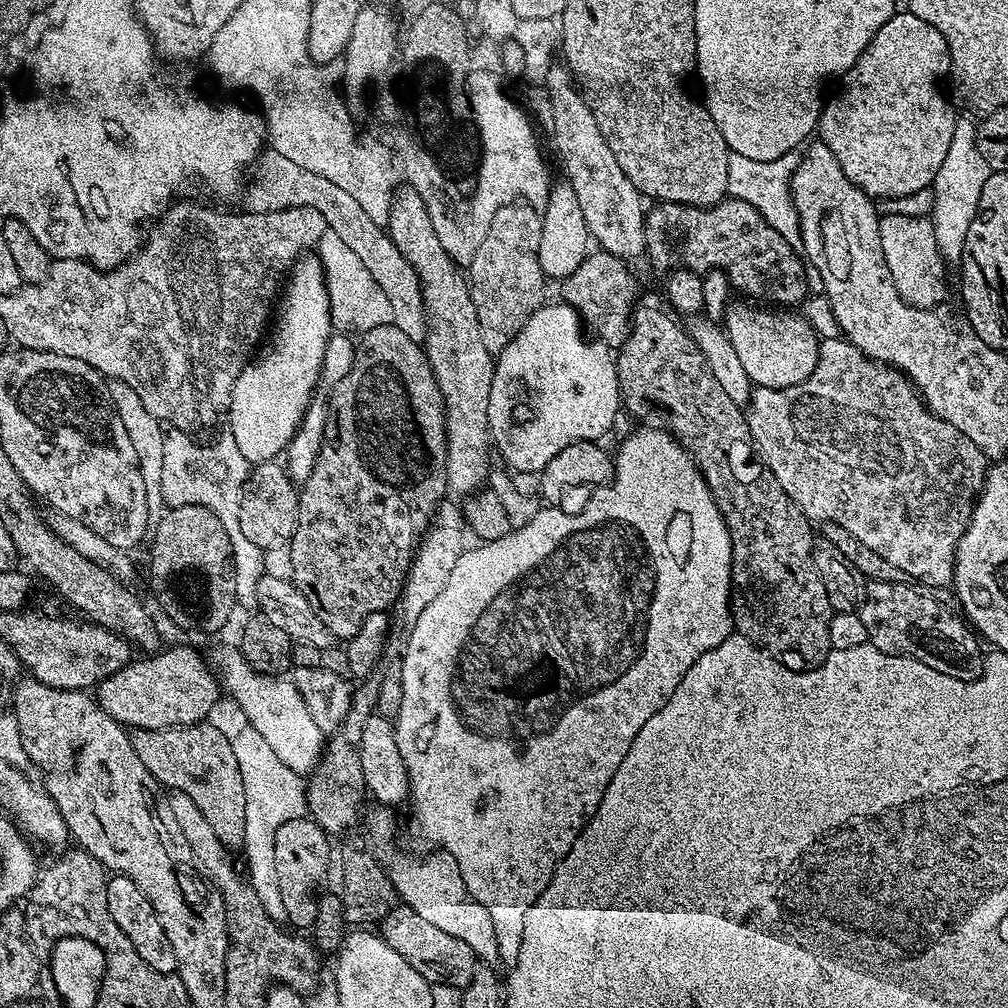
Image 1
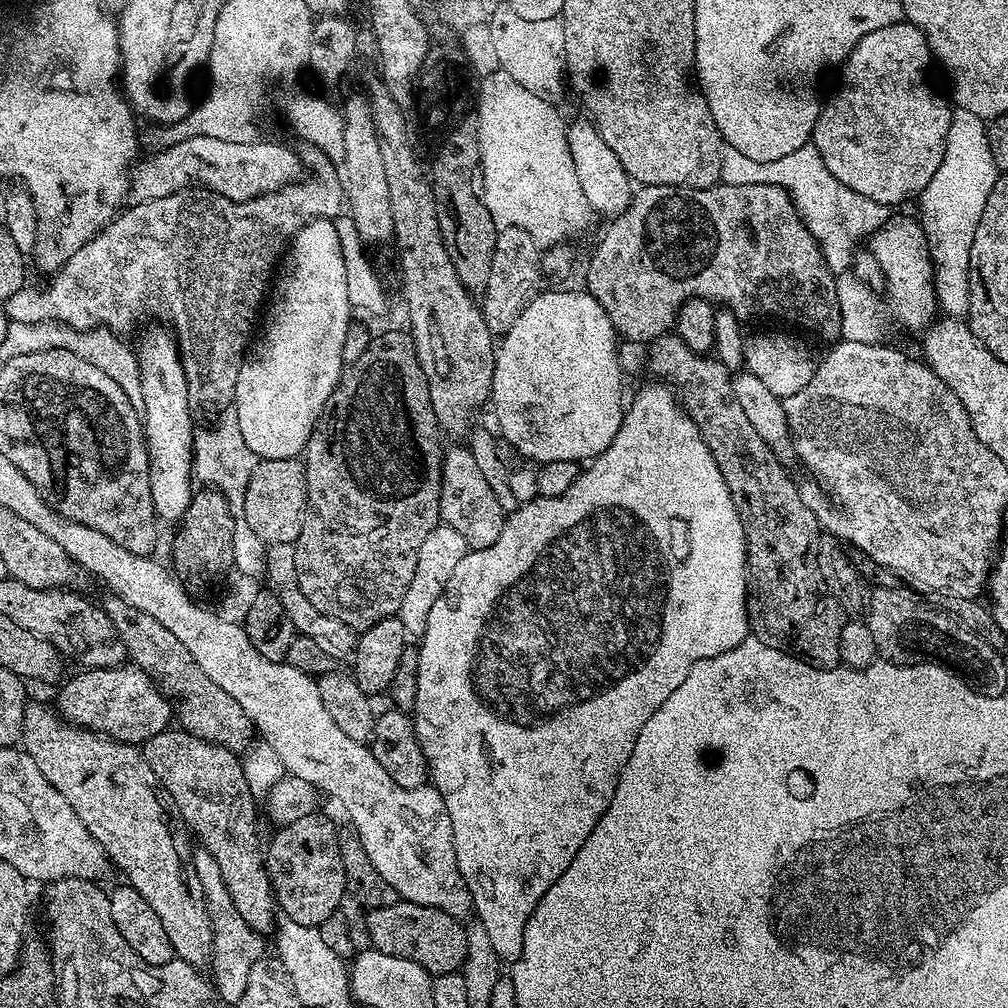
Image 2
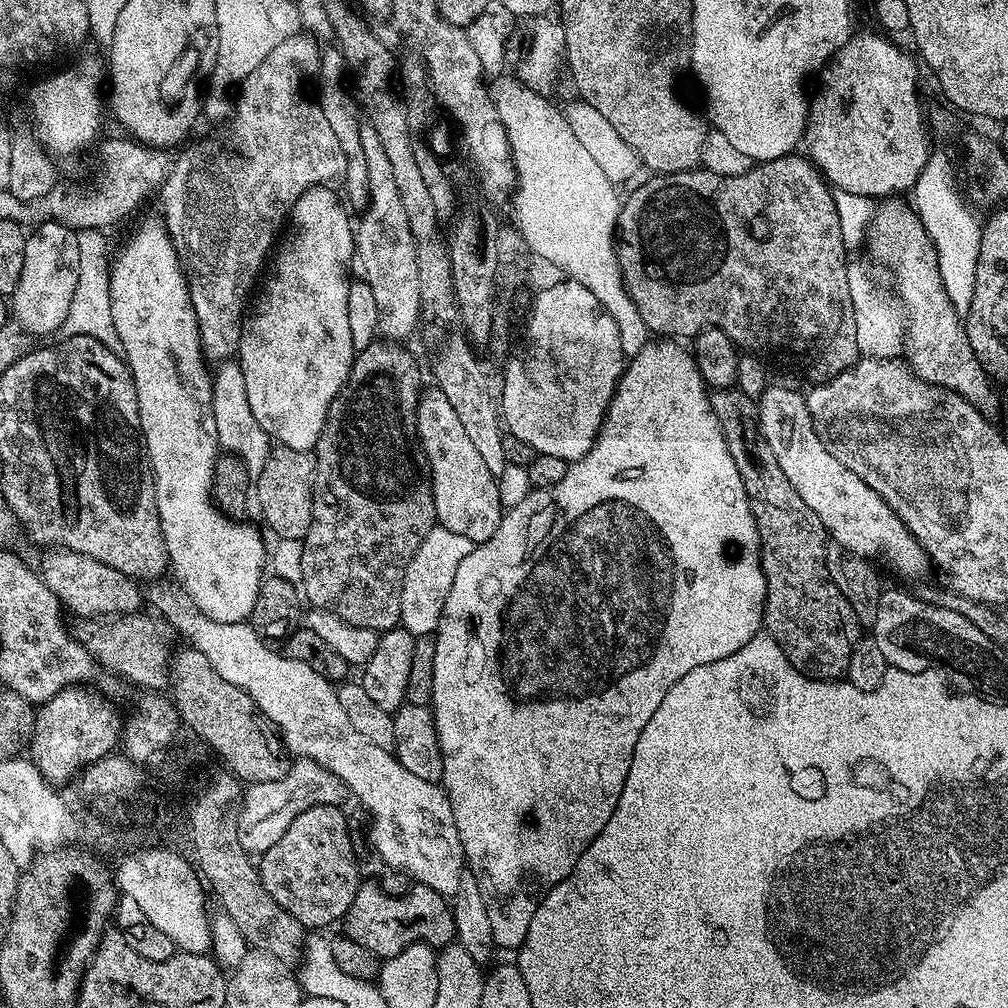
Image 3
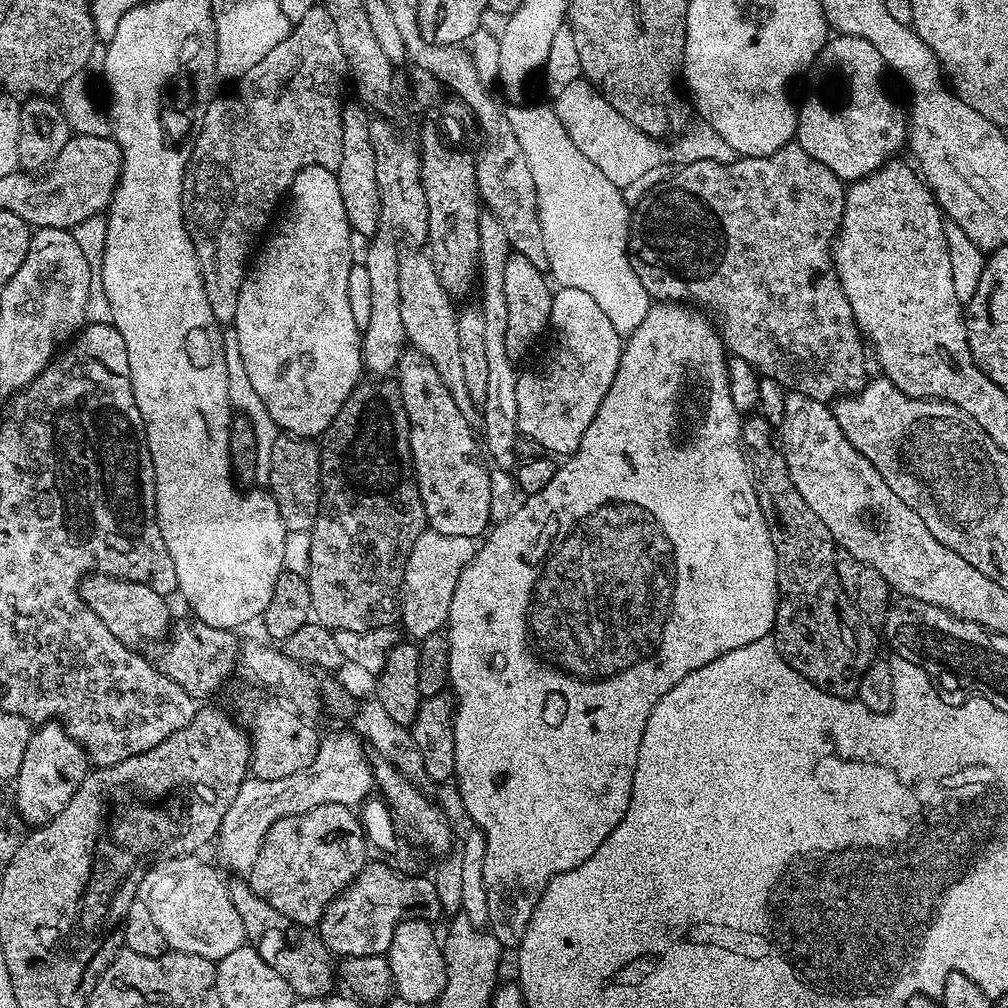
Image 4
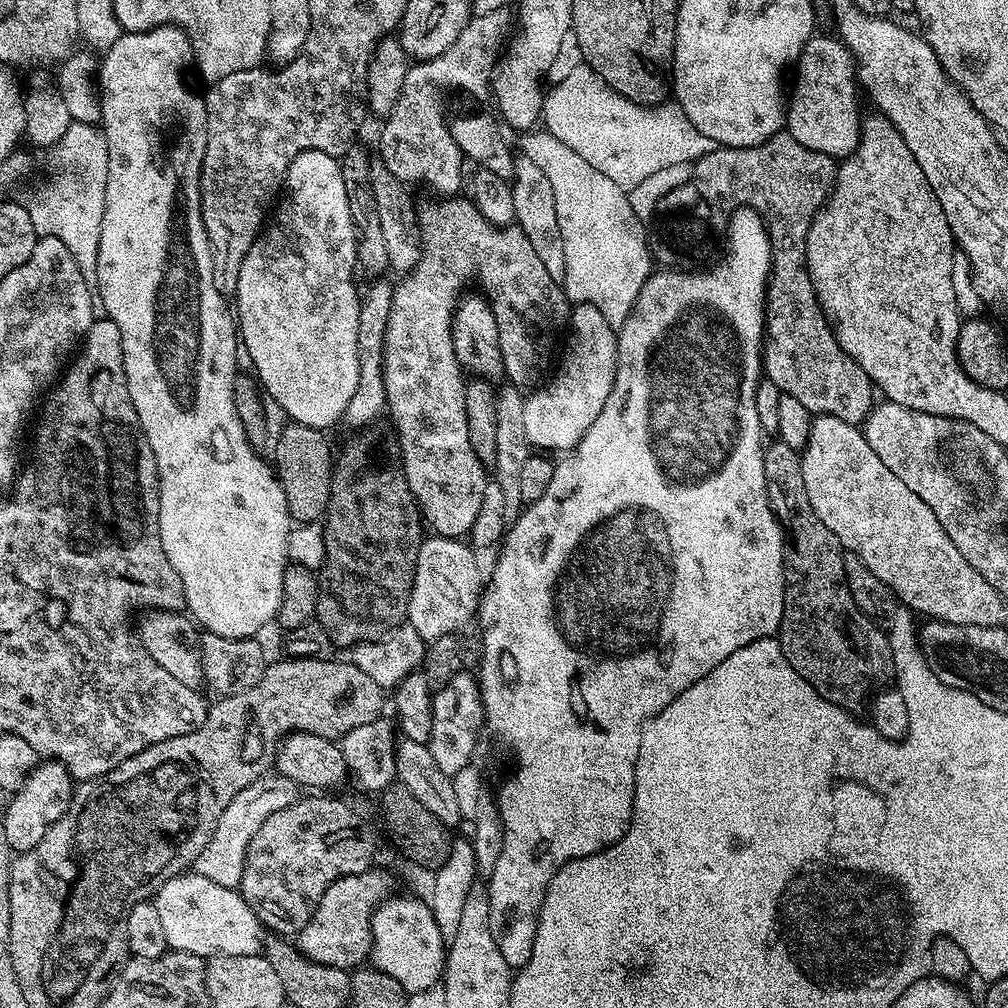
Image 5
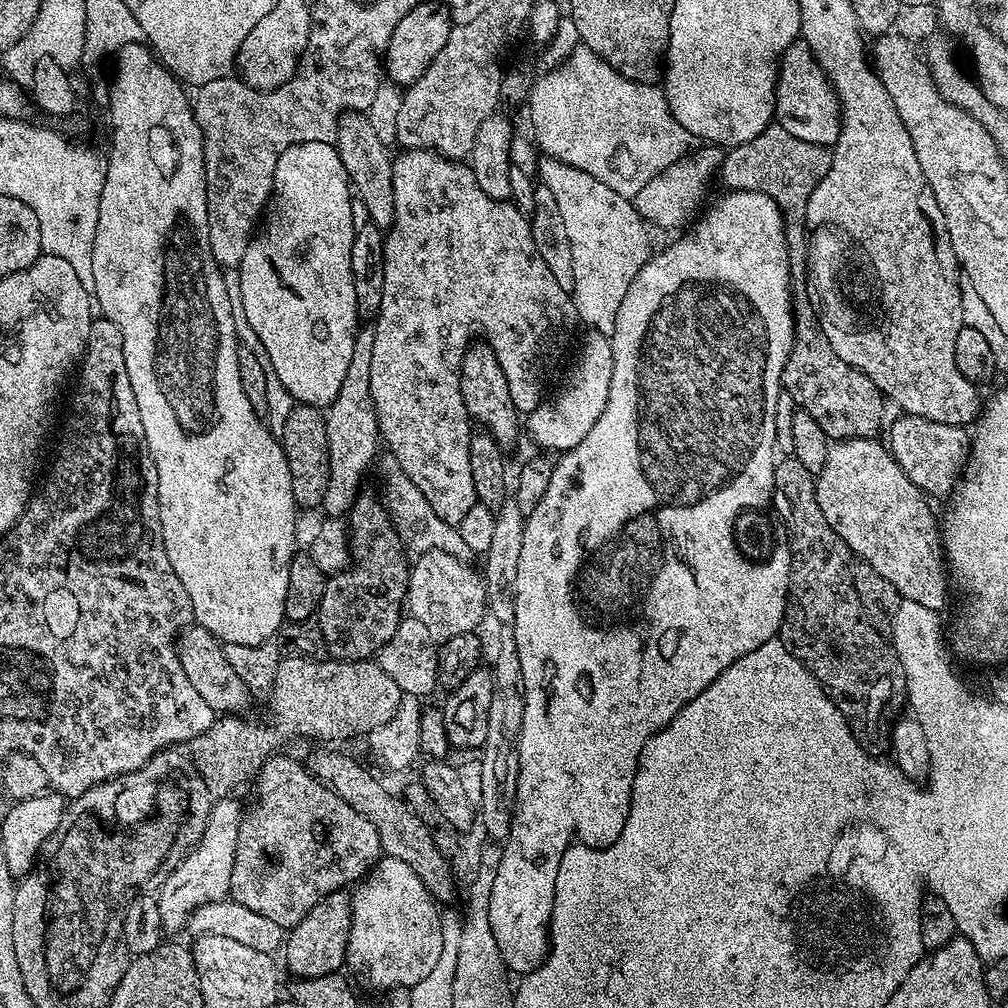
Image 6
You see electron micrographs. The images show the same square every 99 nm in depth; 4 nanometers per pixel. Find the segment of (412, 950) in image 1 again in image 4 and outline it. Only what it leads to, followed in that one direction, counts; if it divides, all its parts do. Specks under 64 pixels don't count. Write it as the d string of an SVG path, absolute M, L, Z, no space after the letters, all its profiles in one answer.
M365 863L356 881L330 901L318 925L318 935L333 957L387 953L394 930L404 920L435 921L442 909L435 882L427 875L401 875L388 863Z

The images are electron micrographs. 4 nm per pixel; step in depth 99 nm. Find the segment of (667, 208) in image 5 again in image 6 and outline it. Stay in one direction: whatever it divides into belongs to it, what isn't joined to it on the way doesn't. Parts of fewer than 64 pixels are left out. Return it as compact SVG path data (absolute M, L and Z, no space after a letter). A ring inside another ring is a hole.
M773 122L766 130L762 130L762 134L758 134L758 138L750 138L750 142L727 149L718 171L718 180L725 184L725 189L749 188L752 192L761 192L774 198L784 216L788 270L792 273L792 283L796 286L803 285L808 275L808 233L804 222L806 202L810 202L814 186L818 186L826 170L830 170L831 161L832 150L829 145L794 138L794 134L789 134L787 130L782 130L780 124ZM797 307L794 312L796 333L792 339L792 352L786 358L784 373L780 379L782 388L790 392L790 397L793 398L799 411L811 414L816 419L829 441L866 440L875 437L876 431L884 424L882 418L884 393L878 390L878 386L874 386L874 382L870 382L870 378L866 378L866 374L862 374L862 370L842 362L842 358L834 354L834 346L830 346L828 332L820 327L820 319L816 317L815 307L807 307Z

